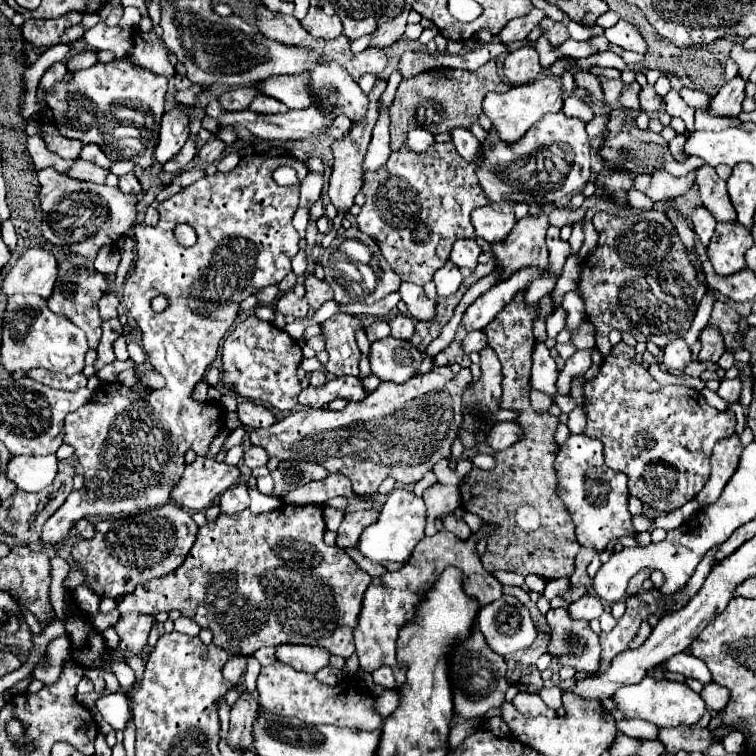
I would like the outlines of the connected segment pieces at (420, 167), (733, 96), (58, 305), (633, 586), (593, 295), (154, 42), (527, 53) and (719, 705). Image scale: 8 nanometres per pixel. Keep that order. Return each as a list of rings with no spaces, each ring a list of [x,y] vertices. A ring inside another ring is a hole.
[[[436,142],[422,154],[400,146],[396,152],[390,152],[390,158],[384,166],[380,166],[376,172],[366,172],[362,192],[366,196],[366,204],[356,218],[358,228],[378,242],[382,256],[404,282],[414,282],[420,286],[430,282],[434,272],[448,262],[452,244],[456,240],[474,236],[470,212],[488,204],[488,196],[482,192],[482,186],[476,178],[474,164],[468,164],[450,142]]]
[[[736,76],[732,82],[724,84],[720,92],[710,102],[710,114],[712,116],[724,116],[724,118],[736,118],[740,114],[740,102],[744,100],[744,80]]]
[[[68,256],[64,260],[58,260],[58,288],[54,288],[54,296],[50,296],[48,306],[52,312],[66,316],[68,320],[72,320],[74,324],[82,326],[86,336],[88,336],[88,344],[90,348],[96,348],[102,336],[102,318],[98,314],[98,300],[102,298],[102,294],[108,290],[108,282],[106,276],[96,272],[96,274],[88,274],[86,268],[82,268],[82,258],[80,256]]]
[[[642,568],[636,576],[632,576],[632,580],[630,580],[630,584],[628,584],[628,594],[636,594],[636,592],[640,592],[642,582],[644,582],[646,578],[650,578],[650,574],[652,574],[650,568]]]
[[[638,210],[628,216],[612,216],[608,212],[596,212],[592,218],[600,240],[594,254],[584,264],[582,280],[578,282],[578,292],[586,304],[586,318],[596,328],[596,348],[602,356],[610,354],[608,334],[612,328],[620,332],[632,332],[638,342],[652,342],[664,348],[668,342],[682,338],[696,314],[696,308],[706,292],[704,286],[698,284],[696,272],[688,260],[686,248],[680,242],[672,222],[662,210]]]
[[[134,32],[134,50],[130,52],[130,60],[154,74],[172,78],[174,76],[174,66],[168,60],[168,50],[166,46],[158,40],[156,32]]]
[[[524,44],[522,48],[510,52],[504,60],[504,76],[512,86],[534,82],[540,70],[542,66],[538,62],[538,52],[530,44]]]
[[[710,682],[708,686],[704,686],[704,690],[700,692],[700,696],[704,698],[708,710],[714,708],[714,710],[722,710],[728,702],[730,702],[730,690],[716,684],[716,682]]]

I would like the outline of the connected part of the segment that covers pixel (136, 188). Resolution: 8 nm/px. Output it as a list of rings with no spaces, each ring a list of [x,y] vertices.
[[[130,172],[130,174],[126,174],[126,176],[122,176],[120,178],[120,190],[122,192],[126,192],[126,194],[140,194],[142,192],[142,186],[140,186],[140,182],[138,182],[138,178],[136,178],[136,174],[134,172]]]

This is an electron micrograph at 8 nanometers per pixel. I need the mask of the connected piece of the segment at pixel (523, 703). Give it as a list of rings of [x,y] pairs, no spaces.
[[[518,692],[512,702],[514,702],[514,706],[516,706],[522,714],[526,714],[526,716],[546,716],[546,718],[558,716],[556,710],[548,708],[548,706],[542,702],[542,698],[540,698],[538,694],[524,694],[524,692]]]

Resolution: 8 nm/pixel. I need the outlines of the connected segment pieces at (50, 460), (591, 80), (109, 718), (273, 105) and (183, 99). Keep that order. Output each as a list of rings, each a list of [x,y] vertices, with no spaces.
[[[56,454],[48,456],[12,456],[6,476],[24,492],[40,492],[48,488],[58,474]]]
[[[579,72],[574,75],[574,80],[578,87],[586,89],[596,98],[605,102],[603,91],[600,88],[600,81],[596,75],[589,72]]]
[[[124,692],[115,694],[104,694],[96,702],[98,711],[102,713],[102,718],[110,724],[114,730],[124,731],[130,718],[130,709]]]
[[[266,94],[258,96],[258,100],[254,100],[254,104],[250,104],[250,110],[258,112],[258,114],[278,114],[278,112],[284,114],[284,112],[288,112],[288,108],[282,102],[278,102],[272,96],[266,96]]]
[[[192,86],[190,90],[182,90],[182,92],[176,92],[176,102],[184,104],[184,106],[192,106],[196,102],[196,94],[206,88],[206,86]]]

